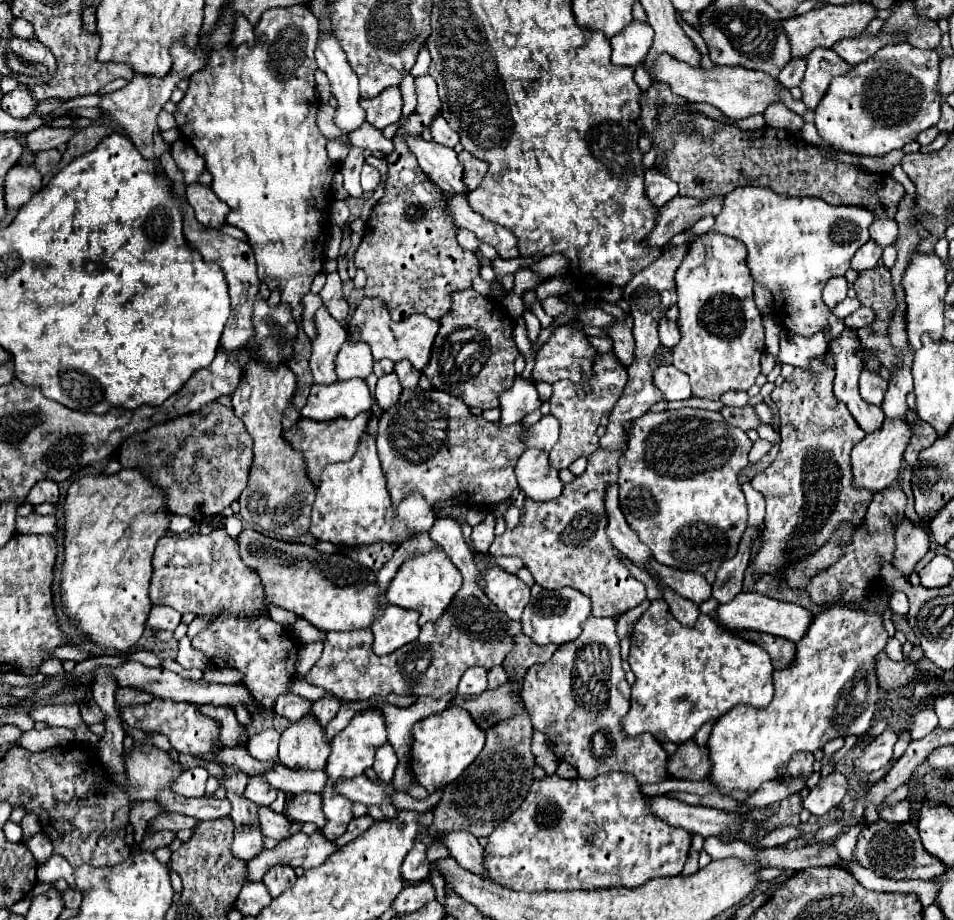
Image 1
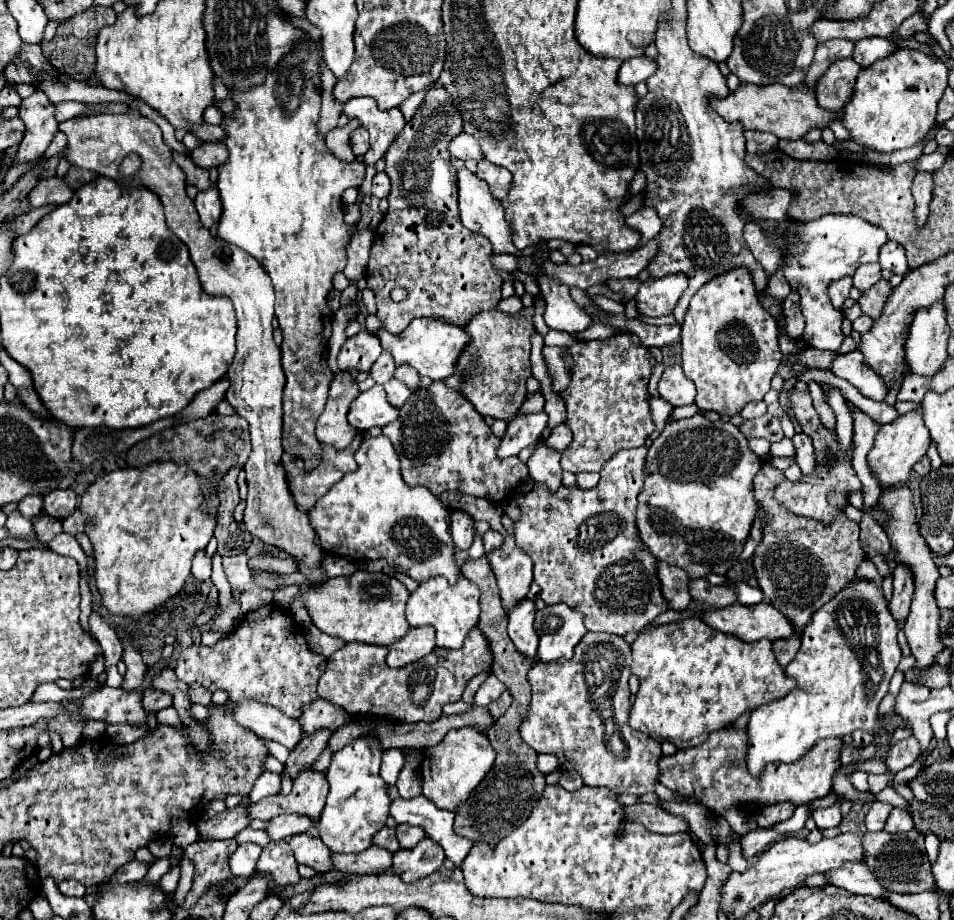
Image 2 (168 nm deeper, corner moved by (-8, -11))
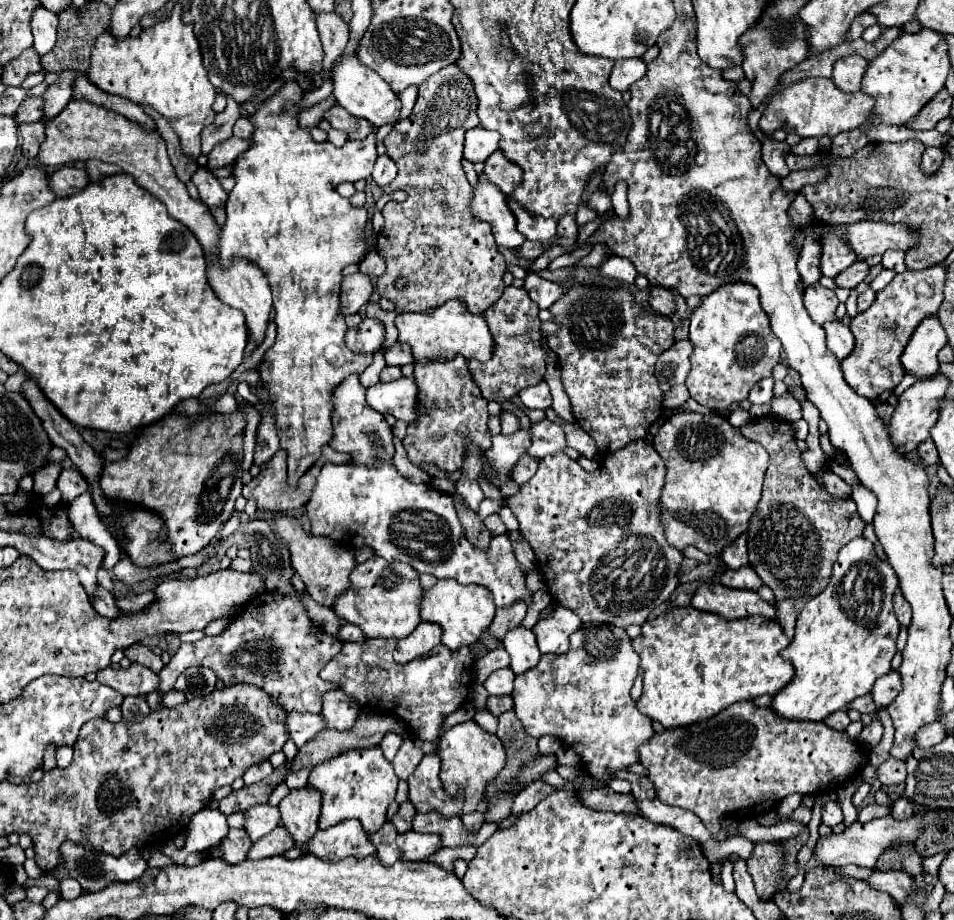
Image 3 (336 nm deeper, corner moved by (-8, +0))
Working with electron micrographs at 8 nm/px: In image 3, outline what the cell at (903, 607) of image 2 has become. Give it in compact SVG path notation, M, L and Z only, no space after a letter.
M900 588L894 592L894 614L896 614L896 618L898 618L898 622L902 624L902 626L908 626L910 624L910 616L912 616L912 612L910 612L910 604L906 602L906 598L902 596L902 592L900 592Z

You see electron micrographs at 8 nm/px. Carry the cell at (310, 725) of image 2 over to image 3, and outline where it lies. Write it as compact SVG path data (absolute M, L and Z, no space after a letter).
M330 690L322 694L322 712L320 716L326 720L328 728L344 730L352 728L356 716L360 712L360 706L350 696L344 696L340 690Z

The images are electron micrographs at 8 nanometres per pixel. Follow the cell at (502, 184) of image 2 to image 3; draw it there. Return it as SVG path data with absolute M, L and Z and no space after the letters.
M496 150L494 154L486 158L484 174L488 176L490 182L502 188L504 194L510 194L522 180L522 170L516 164L512 164L510 160L506 160L506 156L500 150Z

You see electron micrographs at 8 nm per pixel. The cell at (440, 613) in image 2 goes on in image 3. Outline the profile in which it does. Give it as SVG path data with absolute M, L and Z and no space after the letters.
M438 580L430 590L424 590L420 598L420 618L424 622L436 622L442 628L442 644L448 648L460 648L474 644L480 634L490 626L496 614L496 604L488 588L476 584L462 586L456 580Z

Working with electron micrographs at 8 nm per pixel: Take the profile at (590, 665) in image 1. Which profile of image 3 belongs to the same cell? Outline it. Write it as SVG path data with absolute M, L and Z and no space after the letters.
M582 624L580 630L570 636L570 650L566 654L542 654L534 668L516 676L512 692L516 716L530 736L554 736L560 742L568 742L570 748L582 758L582 768L592 778L612 780L614 772L628 770L632 764L640 762L638 746L654 734L652 720L640 714L630 698L638 664L640 658L622 628L612 624Z

